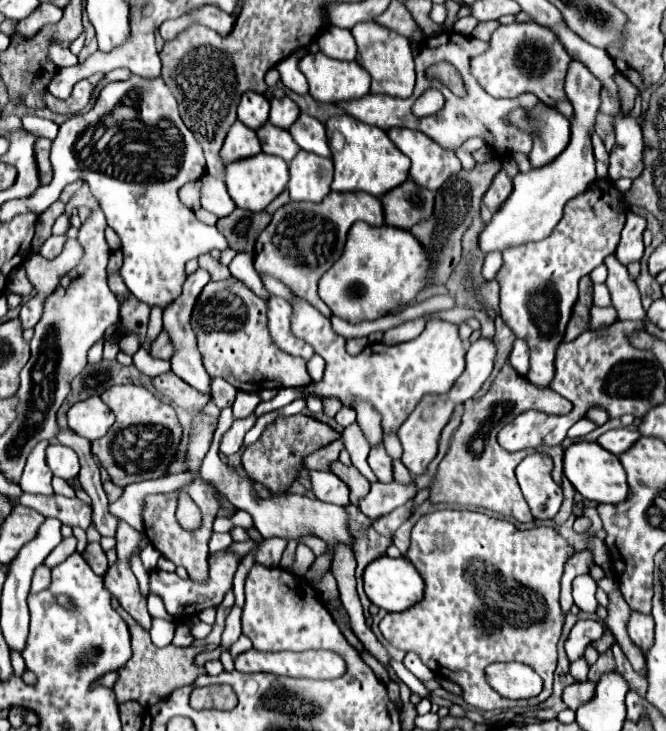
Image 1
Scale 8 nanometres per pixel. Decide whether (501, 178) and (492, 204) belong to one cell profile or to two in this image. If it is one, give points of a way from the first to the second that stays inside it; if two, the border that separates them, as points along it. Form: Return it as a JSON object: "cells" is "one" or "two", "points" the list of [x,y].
{"cells":"one","points":[[492,202]]}

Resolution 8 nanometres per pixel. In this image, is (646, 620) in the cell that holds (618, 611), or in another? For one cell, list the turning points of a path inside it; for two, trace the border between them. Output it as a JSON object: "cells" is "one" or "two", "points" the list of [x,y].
{"cells":"two","points":[[631,611],[630,618],[628,619],[626,625],[626,629],[628,635],[630,636],[630,639],[638,647],[640,647],[640,649],[644,653]]}

